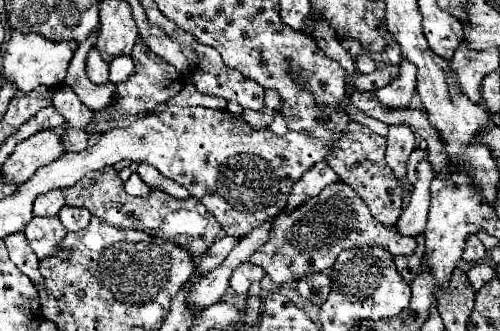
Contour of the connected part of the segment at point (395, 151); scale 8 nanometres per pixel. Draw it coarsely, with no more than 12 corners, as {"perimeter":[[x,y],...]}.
{"perimeter":[[390,125],[386,161],[398,179],[416,149],[406,125]]}

